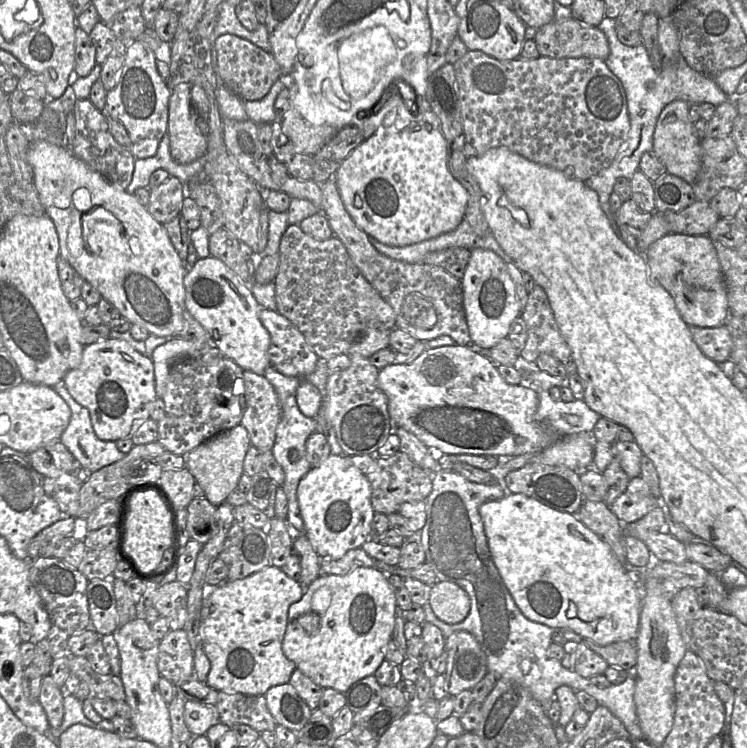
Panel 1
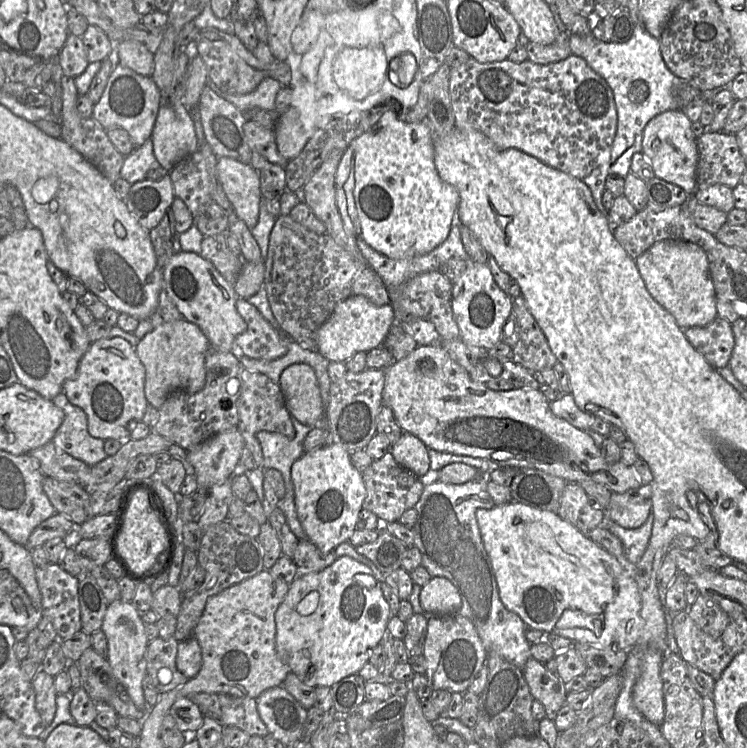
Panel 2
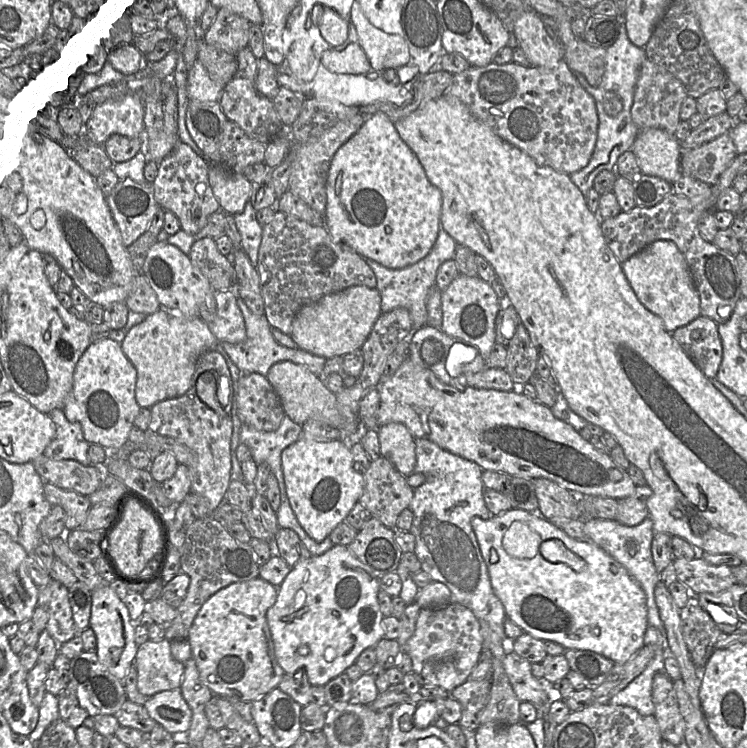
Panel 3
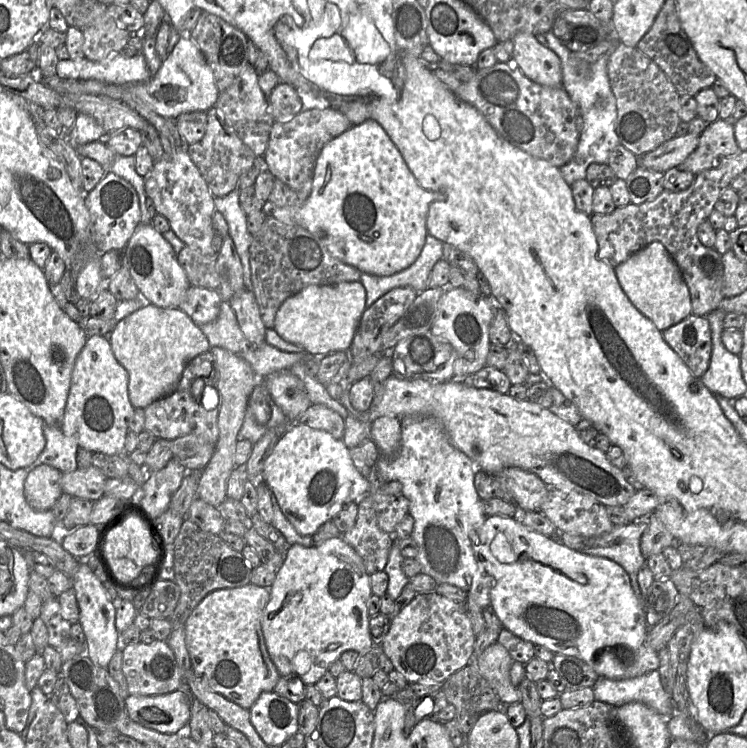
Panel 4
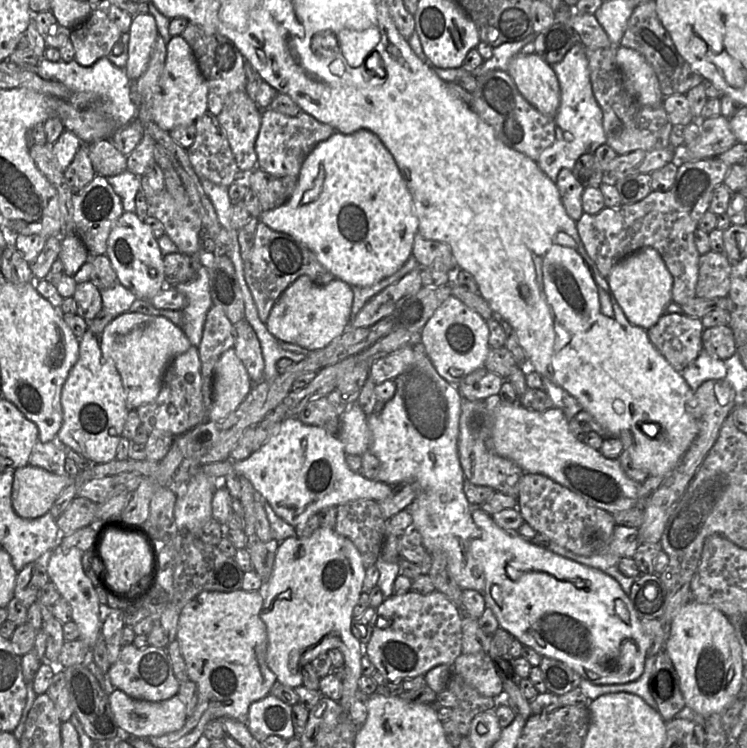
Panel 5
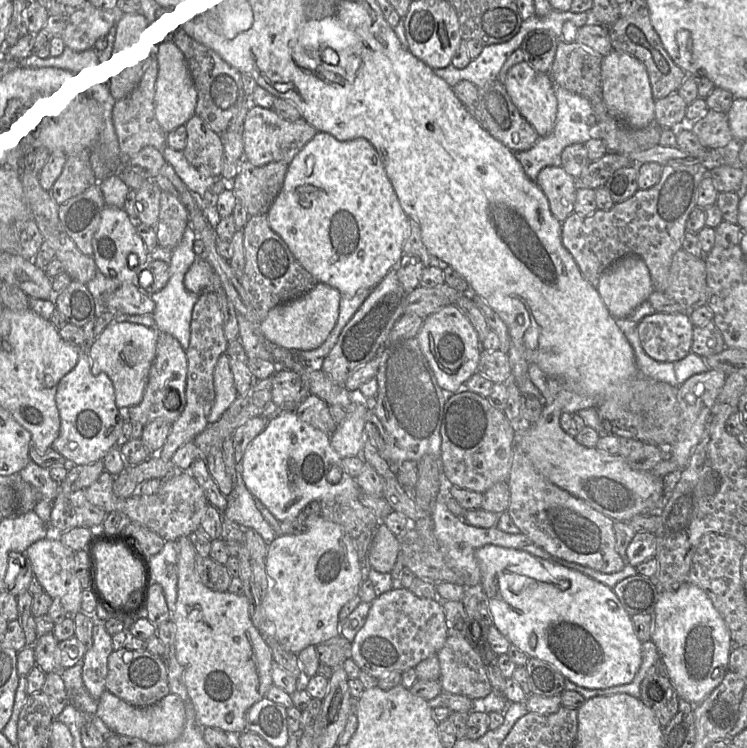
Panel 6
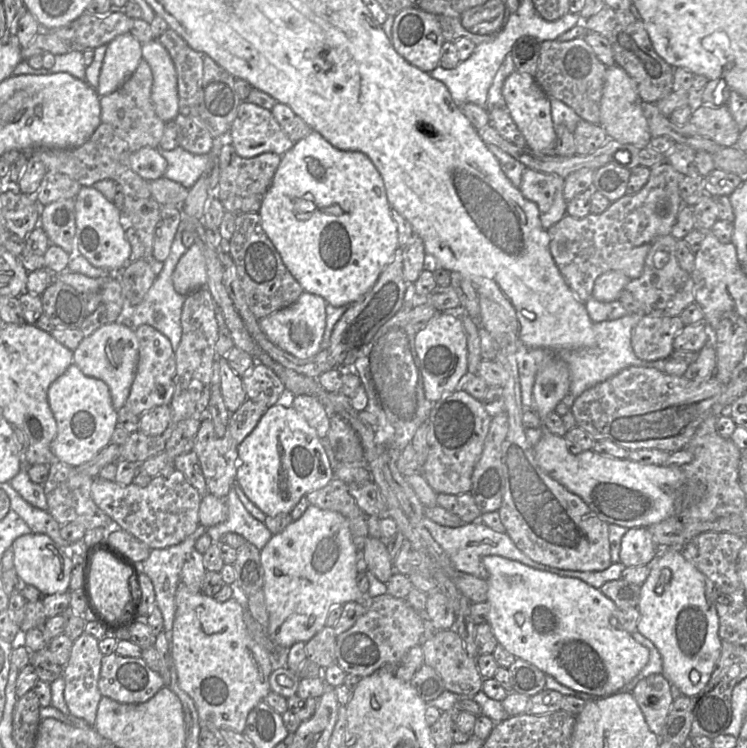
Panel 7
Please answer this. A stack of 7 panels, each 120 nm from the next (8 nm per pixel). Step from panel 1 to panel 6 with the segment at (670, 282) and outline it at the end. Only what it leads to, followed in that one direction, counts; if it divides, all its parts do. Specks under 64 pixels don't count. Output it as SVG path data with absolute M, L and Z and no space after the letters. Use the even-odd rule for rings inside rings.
M634 254L610 265L596 289L611 315L619 319L629 317L655 291L646 263Z

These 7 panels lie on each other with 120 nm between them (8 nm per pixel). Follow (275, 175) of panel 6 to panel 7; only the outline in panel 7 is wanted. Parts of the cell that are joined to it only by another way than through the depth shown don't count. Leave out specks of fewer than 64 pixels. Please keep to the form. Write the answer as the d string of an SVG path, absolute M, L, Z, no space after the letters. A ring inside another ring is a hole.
M232 144L223 145L219 153L219 182L213 192L225 211L234 214L259 212L279 167L281 157L267 152L253 158L243 158L238 155Z

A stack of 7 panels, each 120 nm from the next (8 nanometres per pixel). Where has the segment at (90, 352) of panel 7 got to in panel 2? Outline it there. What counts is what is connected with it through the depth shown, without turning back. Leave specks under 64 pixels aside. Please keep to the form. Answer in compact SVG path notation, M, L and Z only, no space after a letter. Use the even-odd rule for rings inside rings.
M184 319L165 322L147 333L135 346L135 351L145 367L144 393L149 406L159 409L167 397L176 391L196 393L203 389L206 379L205 357L212 347L202 330L194 323Z

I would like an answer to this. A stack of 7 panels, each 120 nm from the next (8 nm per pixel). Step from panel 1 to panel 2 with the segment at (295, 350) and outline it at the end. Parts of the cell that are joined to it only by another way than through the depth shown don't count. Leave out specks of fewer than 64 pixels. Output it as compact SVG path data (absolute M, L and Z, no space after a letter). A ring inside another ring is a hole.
M238 298L236 309L244 319L247 328L236 337L233 354L263 360L275 360L287 353L290 338L275 329L259 310L243 298Z

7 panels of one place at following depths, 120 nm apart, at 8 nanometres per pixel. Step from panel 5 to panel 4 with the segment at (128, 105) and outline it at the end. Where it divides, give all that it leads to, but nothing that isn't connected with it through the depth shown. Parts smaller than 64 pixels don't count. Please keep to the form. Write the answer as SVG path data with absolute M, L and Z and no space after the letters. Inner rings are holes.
M138 53L133 57L116 54L101 61L86 58L60 60L56 77L62 80L98 80L121 85L147 81L151 74L144 56Z

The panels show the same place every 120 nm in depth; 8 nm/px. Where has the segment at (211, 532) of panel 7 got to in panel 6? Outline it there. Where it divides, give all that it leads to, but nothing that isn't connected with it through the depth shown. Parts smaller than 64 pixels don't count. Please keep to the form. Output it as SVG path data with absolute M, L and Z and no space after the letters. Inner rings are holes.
M237 471L222 516L223 519L232 520L242 527L254 529L262 536L267 545L276 538L272 528L255 507L253 495L248 491Z

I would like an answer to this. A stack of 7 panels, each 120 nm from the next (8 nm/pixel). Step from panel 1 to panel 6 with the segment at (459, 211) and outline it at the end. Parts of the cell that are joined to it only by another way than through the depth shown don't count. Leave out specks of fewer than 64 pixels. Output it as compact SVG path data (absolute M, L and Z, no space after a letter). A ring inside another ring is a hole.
M318 131L288 165L283 187L266 216L271 229L286 242L300 264L319 283L336 288L342 296L353 296L358 291L372 289L376 286L400 262L405 254L403 245L409 234L409 217L400 204L377 149L365 138L339 141L329 133L321 131Z

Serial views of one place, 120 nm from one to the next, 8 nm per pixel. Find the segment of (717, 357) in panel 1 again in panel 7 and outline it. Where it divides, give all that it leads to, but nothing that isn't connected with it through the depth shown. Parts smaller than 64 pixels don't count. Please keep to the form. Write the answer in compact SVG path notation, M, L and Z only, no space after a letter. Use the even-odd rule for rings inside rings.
M641 314L632 333L632 347L636 356L645 361L670 358L675 350L673 341L685 324L679 316Z

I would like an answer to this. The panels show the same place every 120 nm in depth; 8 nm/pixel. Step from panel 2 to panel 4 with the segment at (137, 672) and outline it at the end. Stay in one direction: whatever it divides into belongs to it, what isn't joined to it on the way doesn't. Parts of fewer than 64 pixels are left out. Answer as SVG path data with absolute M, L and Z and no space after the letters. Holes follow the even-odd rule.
M80 562L71 578L71 588L75 592L79 607L78 623L82 626L86 638L85 653L95 665L106 668L116 651L122 649L121 633L115 626L116 607L86 562Z

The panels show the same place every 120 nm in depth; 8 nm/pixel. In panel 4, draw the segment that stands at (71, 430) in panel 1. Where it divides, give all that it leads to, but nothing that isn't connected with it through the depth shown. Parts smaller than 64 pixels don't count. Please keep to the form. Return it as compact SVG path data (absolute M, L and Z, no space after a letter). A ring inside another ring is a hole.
M44 425L45 448L36 461L28 466L33 467L46 464L60 470L62 473L73 472L78 469L76 455L79 445L75 436L66 436L60 426Z

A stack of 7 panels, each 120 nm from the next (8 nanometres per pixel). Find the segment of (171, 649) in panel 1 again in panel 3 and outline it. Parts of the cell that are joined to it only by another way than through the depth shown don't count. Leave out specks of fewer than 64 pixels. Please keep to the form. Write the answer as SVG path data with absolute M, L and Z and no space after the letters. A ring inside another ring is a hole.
M170 641L147 642L138 646L134 660L137 671L137 688L146 697L178 689L184 673L184 664L177 661L170 650Z

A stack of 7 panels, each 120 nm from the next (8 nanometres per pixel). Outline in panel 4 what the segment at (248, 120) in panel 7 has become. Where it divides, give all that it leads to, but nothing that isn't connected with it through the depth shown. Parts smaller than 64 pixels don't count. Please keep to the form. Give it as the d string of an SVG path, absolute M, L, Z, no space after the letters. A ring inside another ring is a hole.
M304 107L299 114L287 121L275 121L264 153L268 170L275 176L275 179L281 180L294 190L298 190L299 197L306 201L312 192L315 165L320 151L329 141L347 131L351 126L349 119L342 112L332 107L324 109L307 109Z

